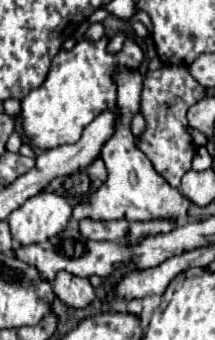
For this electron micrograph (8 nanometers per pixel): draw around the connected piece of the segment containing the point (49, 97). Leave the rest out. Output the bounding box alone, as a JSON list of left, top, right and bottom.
[20,39,145,149]

